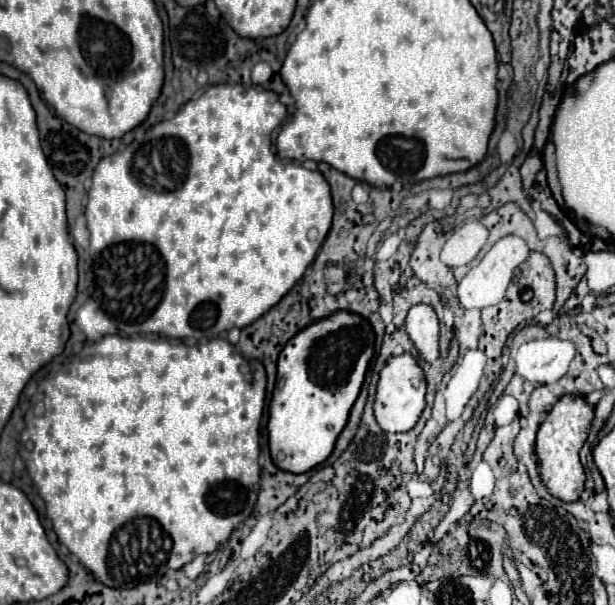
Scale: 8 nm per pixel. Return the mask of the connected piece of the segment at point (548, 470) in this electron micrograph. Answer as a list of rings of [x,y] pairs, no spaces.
[[[564,395],[546,415],[544,423],[538,429],[538,439],[536,439],[536,455],[538,455],[538,467],[540,467],[540,477],[546,489],[550,491],[552,497],[558,497],[562,501],[578,501],[580,493],[584,491],[584,469],[580,463],[580,449],[588,437],[590,425],[594,419],[594,407],[590,407],[584,397],[576,395]]]

